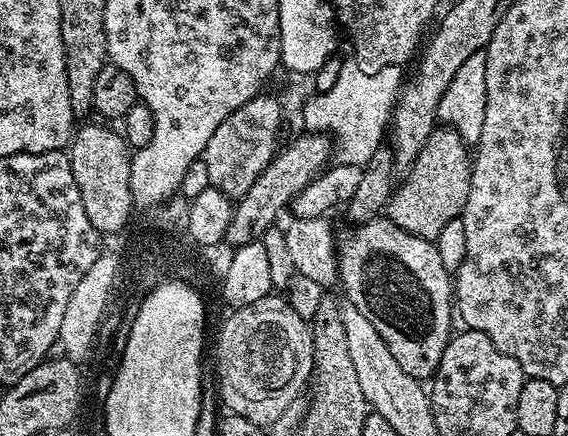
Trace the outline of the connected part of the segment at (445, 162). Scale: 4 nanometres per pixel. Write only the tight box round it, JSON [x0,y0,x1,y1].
[386,128,472,240]

